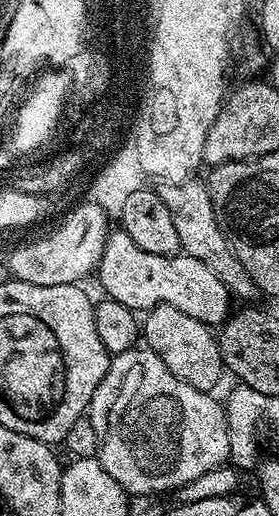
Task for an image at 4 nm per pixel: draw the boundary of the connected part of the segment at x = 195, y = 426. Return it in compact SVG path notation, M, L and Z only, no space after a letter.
M135 348L113 355L88 411L92 428L98 430L96 457L104 472L108 472L127 495L153 496L165 490L175 492L189 481L223 465L230 457L228 420L225 405L214 397L213 393L192 388L192 384L184 384L184 380L172 376L172 372L164 368L164 360L149 348Z

